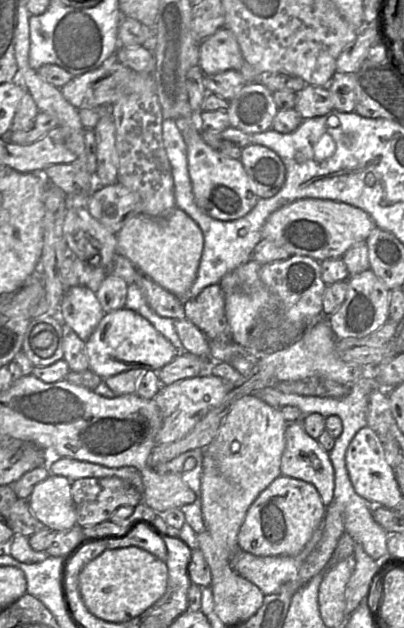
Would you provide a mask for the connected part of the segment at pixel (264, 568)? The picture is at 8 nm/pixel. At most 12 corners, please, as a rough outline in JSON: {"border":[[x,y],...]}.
{"border":[[318,528],[297,556],[239,549],[231,568],[265,595],[296,579],[322,537]]}

